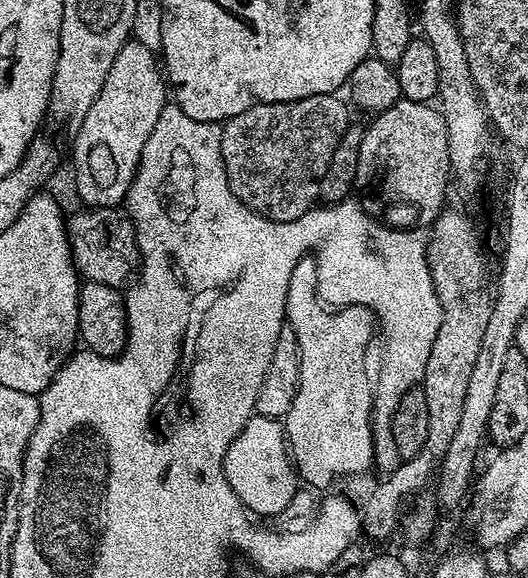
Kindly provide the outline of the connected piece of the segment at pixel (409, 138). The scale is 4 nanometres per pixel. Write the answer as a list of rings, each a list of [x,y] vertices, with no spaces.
[[[402,98],[371,120],[358,150],[354,192],[360,207],[373,218],[388,215],[401,230],[427,229],[445,211],[444,195],[452,171],[444,113],[431,103]]]

